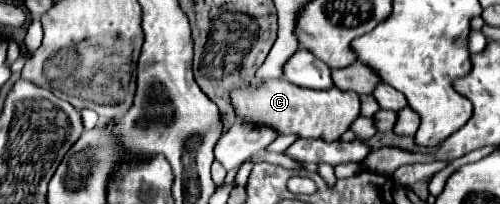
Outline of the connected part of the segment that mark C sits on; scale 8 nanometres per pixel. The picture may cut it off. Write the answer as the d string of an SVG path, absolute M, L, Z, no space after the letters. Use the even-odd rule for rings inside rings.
M267 80L257 86L237 88L231 92L231 102L237 116L249 122L267 124L279 134L299 134L301 138L321 138L325 142L339 140L361 112L361 100L353 92L343 92L335 86L329 90L309 90L287 80Z

